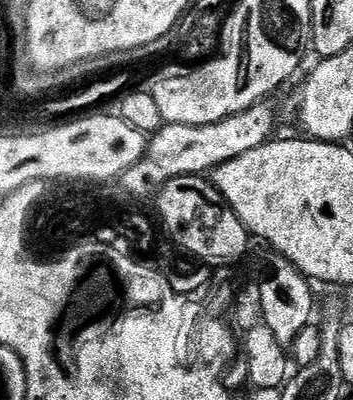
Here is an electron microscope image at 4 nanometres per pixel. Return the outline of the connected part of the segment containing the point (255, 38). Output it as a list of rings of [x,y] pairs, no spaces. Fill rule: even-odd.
[[[259,16],[259,32],[246,32],[247,41],[241,47],[243,54],[243,80],[239,77],[239,64],[235,60],[212,59],[210,62],[200,63],[192,67],[187,72],[179,72],[176,76],[167,76],[164,80],[159,80],[149,88],[157,106],[161,112],[164,125],[180,124],[181,126],[209,127],[211,124],[221,123],[222,120],[235,117],[245,111],[254,109],[262,96],[267,96],[270,92],[275,92],[295,71],[299,68],[301,55],[291,52],[291,40],[283,44],[279,36],[271,36],[271,32],[263,32],[263,16]]]

